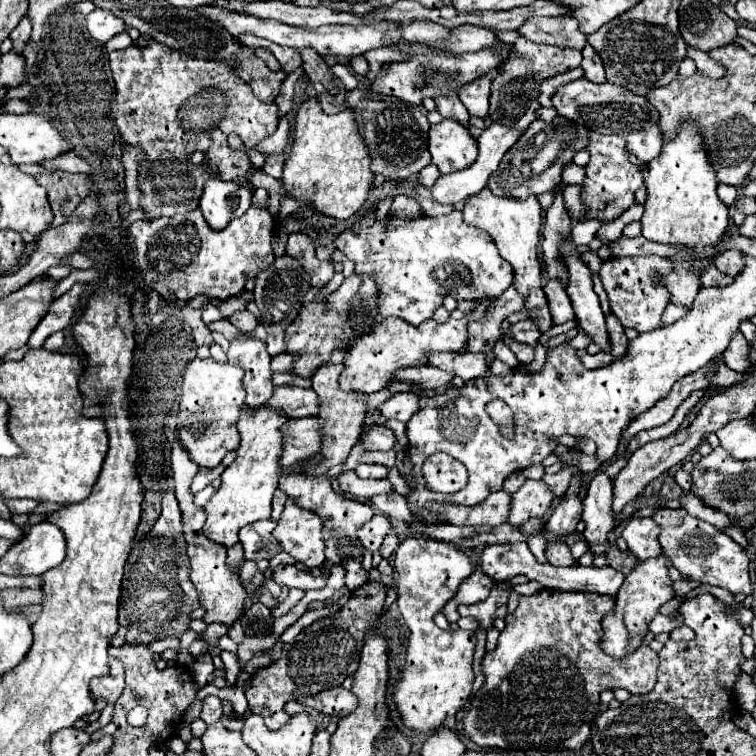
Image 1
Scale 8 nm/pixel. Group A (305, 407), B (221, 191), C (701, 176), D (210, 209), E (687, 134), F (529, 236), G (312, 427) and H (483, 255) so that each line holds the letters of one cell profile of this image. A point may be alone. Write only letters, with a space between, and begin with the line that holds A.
A
B D
C E
F
G
H

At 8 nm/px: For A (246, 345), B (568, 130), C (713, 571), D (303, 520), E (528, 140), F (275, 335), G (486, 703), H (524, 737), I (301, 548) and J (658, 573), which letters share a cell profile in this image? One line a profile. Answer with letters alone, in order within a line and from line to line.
A
B E
C
D I
F
G H
J

